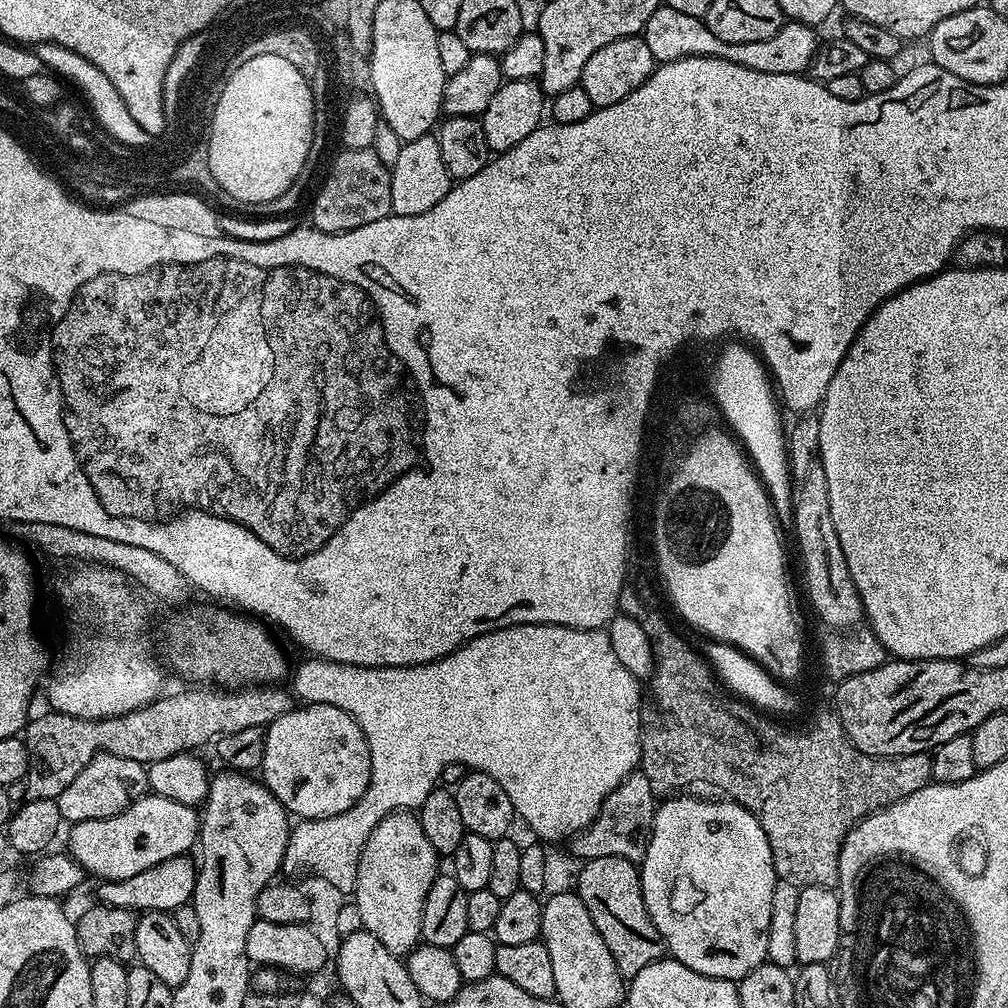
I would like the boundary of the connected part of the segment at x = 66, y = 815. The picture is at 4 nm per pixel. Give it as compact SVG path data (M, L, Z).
M101 752L85 766L82 774L78 774L78 778L74 778L74 782L71 782L55 801L61 821L97 820L124 812L148 791L148 770L145 765L130 758L118 758L114 754Z

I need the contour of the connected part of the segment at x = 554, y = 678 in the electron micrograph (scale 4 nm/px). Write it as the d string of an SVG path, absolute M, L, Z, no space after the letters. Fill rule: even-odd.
M519 624L509 628L499 628L493 632L482 634L478 638L468 640L460 648L454 649L450 654L438 658L429 664L415 664L414 666L386 666L385 668L359 668L333 660L321 660L319 658L304 658L300 665L293 667L290 672L292 685L290 691L297 701L304 704L329 704L338 706L338 710L346 710L358 722L366 742L370 746L370 786L366 786L366 794L350 810L342 814L334 814L330 818L318 818L317 820L297 819L291 825L288 834L288 845L282 865L283 875L288 878L300 878L307 872L317 872L325 876L332 884L341 884L342 887L351 889L356 882L360 855L370 838L374 834L374 826L382 822L392 812L405 810L418 810L422 802L426 802L426 794L430 794L437 787L440 775L451 764L461 764L461 769L490 774L514 806L516 816L528 823L528 828L533 832L533 837L541 841L564 840L584 831L594 822L602 802L630 773L637 771L640 762L640 701L642 699L642 684L614 654L610 646L610 638L607 631L598 628L567 628L561 624Z

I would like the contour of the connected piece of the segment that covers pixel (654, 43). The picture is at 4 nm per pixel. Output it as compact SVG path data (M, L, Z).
M661 6L650 14L643 30L646 46L650 46L650 54L660 64L674 62L678 58L691 56L721 56L724 60L734 62L738 66L746 66L750 70L762 70L762 74L794 74L807 73L812 56L818 45L818 37L807 24L785 22L778 30L778 34L770 34L770 38L762 38L762 42L738 42L724 44L718 34L713 34L704 25L703 19L690 14L682 14L682 10L674 10Z

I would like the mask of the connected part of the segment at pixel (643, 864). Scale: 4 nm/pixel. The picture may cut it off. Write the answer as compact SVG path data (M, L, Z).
M680 794L675 798L665 799L656 809L656 817L652 819L652 832L648 835L646 854L638 864L642 898L646 902L646 910L654 922L654 926L658 926L658 934L662 934L664 947L671 959L682 962L682 966L690 966L690 970L694 970L698 974L739 982L744 979L746 974L750 974L750 970L754 970L758 965L765 963L768 958L766 942L770 930L770 902L774 898L774 886L778 882L776 871L772 865L770 842L755 814L746 810L741 804L737 804L735 800L727 798L695 800L692 796L684 795L688 794Z

